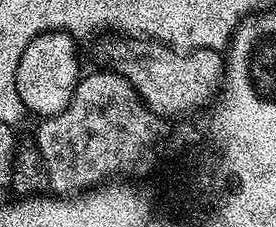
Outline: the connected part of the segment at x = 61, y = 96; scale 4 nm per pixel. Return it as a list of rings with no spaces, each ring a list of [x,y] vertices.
[[[58,30],[55,32],[43,32],[27,45],[23,54],[20,56],[19,66],[16,68],[16,89],[28,113],[32,115],[35,113],[38,115],[37,117],[44,118],[46,116],[54,116],[60,110],[67,108],[67,103],[70,102],[75,86],[81,77],[79,56],[75,44],[74,37]]]

